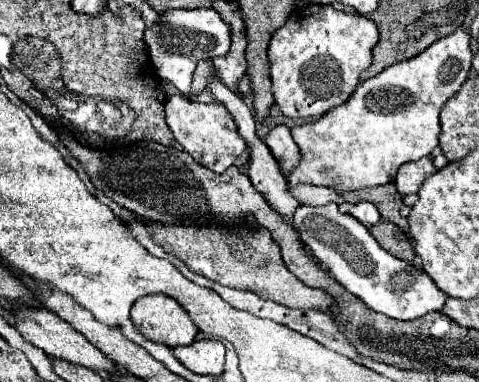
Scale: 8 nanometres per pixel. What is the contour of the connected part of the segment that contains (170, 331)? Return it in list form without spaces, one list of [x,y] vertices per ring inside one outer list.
[[[160,293],[136,299],[130,309],[130,319],[146,339],[164,343],[170,349],[190,345],[198,333],[188,313],[174,299]]]

